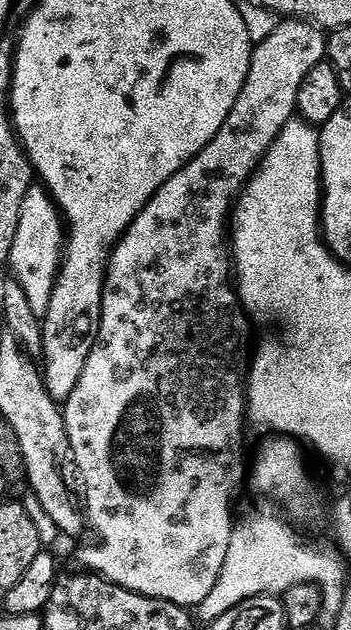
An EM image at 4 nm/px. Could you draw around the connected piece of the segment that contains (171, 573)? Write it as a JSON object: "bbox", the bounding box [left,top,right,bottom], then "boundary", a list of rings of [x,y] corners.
{"bbox":[62,18,327,610],"boundary":[[[287,18],[280,22],[273,30],[273,34],[265,38],[264,41],[256,43],[251,53],[251,65],[249,66],[249,74],[245,78],[245,86],[241,90],[241,94],[237,98],[237,102],[233,106],[233,110],[229,114],[229,118],[225,118],[225,126],[221,126],[221,130],[217,130],[217,134],[213,138],[213,142],[209,142],[209,146],[205,146],[190,160],[185,167],[177,170],[177,174],[173,174],[173,178],[169,178],[169,182],[165,182],[165,186],[161,186],[161,190],[157,190],[153,194],[150,202],[142,208],[137,214],[137,218],[126,232],[119,238],[119,243],[115,246],[115,251],[111,253],[111,259],[107,266],[107,281],[103,284],[103,309],[101,310],[101,318],[99,319],[99,333],[95,336],[95,345],[89,354],[89,358],[85,362],[85,370],[81,370],[81,379],[77,381],[77,390],[73,390],[73,394],[69,394],[69,398],[62,405],[63,421],[67,427],[67,437],[69,438],[69,453],[70,459],[75,459],[75,468],[79,471],[79,476],[83,479],[83,496],[87,499],[87,508],[85,504],[85,524],[93,535],[99,539],[100,548],[94,548],[93,545],[87,544],[79,552],[79,560],[84,564],[84,569],[90,570],[94,575],[101,576],[108,580],[111,584],[121,586],[130,592],[136,592],[142,596],[148,596],[154,600],[164,600],[165,602],[173,602],[177,606],[188,610],[195,610],[198,604],[203,604],[215,592],[215,587],[219,584],[219,575],[223,572],[223,567],[226,569],[229,564],[231,554],[231,530],[233,527],[233,519],[231,520],[231,463],[235,460],[235,443],[239,440],[239,435],[243,432],[243,424],[245,428],[245,413],[247,410],[247,384],[245,377],[249,372],[249,348],[247,352],[247,343],[252,343],[253,332],[251,336],[251,328],[253,329],[252,321],[249,319],[237,291],[236,281],[233,279],[233,256],[229,251],[229,217],[233,212],[233,202],[238,201],[240,192],[247,187],[247,181],[255,174],[259,164],[263,161],[269,149],[273,146],[273,142],[281,134],[281,130],[285,130],[287,123],[296,115],[295,107],[297,106],[297,90],[301,90],[301,82],[305,82],[305,74],[309,74],[309,70],[313,70],[313,66],[324,63],[327,54],[327,36],[324,29],[298,18]]]}

